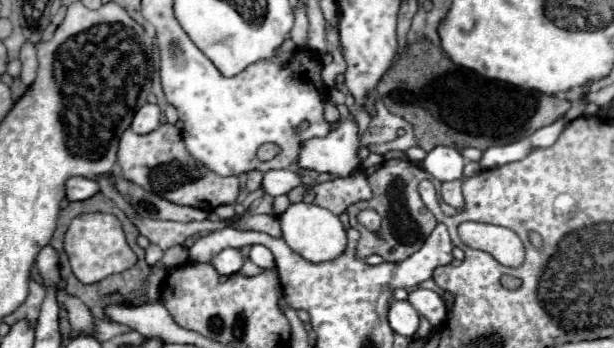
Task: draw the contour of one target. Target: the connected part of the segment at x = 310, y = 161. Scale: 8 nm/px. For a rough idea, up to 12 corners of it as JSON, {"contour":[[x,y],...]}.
{"contour":[[355,119],[301,145],[297,167],[357,171]]}

